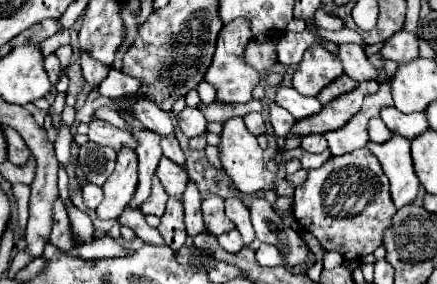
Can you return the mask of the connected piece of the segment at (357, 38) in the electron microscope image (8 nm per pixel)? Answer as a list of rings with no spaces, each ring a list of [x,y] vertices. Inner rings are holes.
[[[346,27],[340,31],[319,30],[319,34],[335,44],[355,43],[361,46],[365,45],[362,36],[356,30]]]

